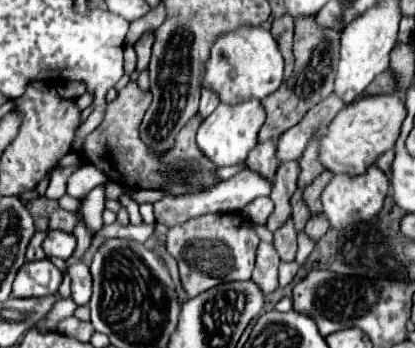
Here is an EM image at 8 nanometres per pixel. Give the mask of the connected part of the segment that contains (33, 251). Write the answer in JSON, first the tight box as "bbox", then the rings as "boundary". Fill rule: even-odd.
{"bbox":[27,233,45,261],"boundary":[[[35,233],[29,247],[27,247],[27,261],[35,261],[35,259],[45,259],[45,253],[41,249],[41,243],[45,239],[45,233]]]}

